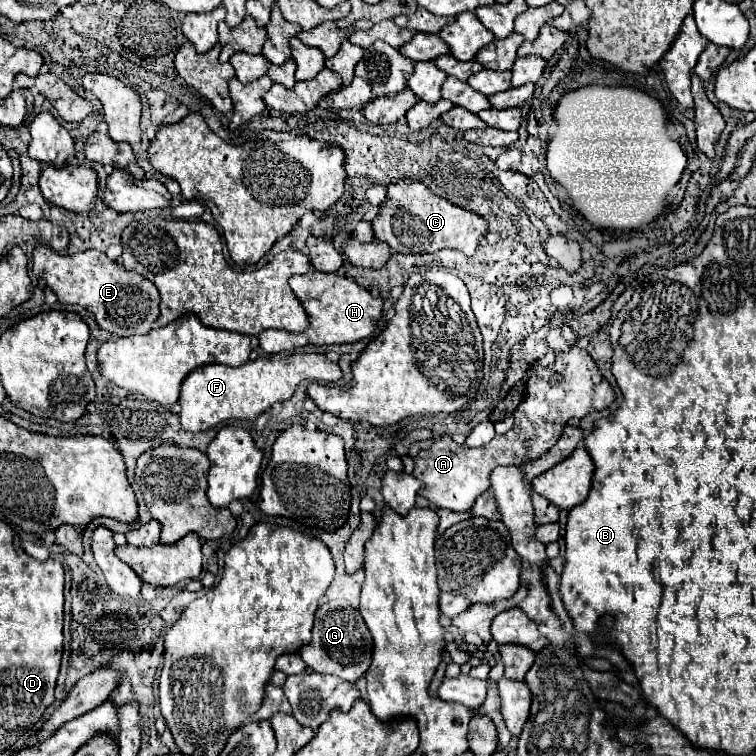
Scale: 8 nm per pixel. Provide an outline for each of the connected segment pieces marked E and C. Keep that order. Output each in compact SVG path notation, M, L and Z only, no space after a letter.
M36 246L32 272L46 282L46 286L58 296L60 304L78 304L86 308L96 316L98 326L114 336L148 334L158 318L160 294L156 286L138 272L128 272L124 266L112 262L100 250L58 254L49 246Z
M400 180L388 186L388 200L380 206L380 214L372 222L372 228L378 242L386 242L400 254L422 254L442 248L456 248L466 256L472 256L480 236L486 234L486 222L482 216L432 194L420 180Z

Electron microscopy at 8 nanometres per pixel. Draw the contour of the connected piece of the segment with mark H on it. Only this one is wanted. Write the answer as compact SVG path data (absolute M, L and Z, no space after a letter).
M310 270L302 276L292 276L290 278L290 288L294 290L296 298L302 302L304 310L308 312L310 318L310 328L292 334L292 332L278 332L278 330L264 330L258 340L264 352L268 354L278 354L278 352L288 352L292 348L300 348L306 344L352 344L362 338L368 338L374 334L378 320L382 316L382 298L374 298L368 290L364 290L360 284L356 284L348 276L338 276L338 274L324 274Z

